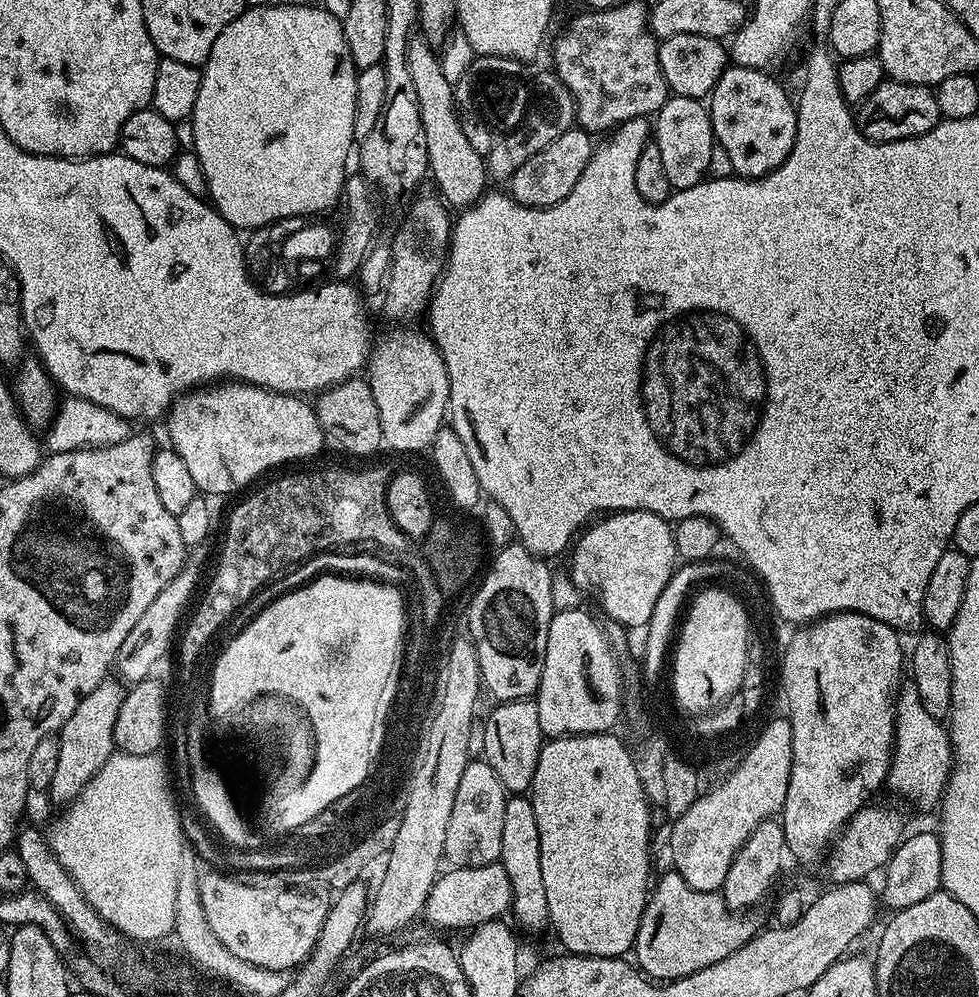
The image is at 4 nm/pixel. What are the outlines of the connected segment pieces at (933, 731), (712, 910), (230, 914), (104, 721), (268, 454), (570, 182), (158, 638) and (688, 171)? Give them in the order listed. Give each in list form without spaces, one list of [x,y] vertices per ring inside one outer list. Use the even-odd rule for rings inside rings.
[[[901,683],[895,698],[896,742],[892,745],[886,788],[894,795],[901,796],[896,797],[901,801],[909,800],[920,808],[935,809],[944,795],[948,775],[952,773],[952,742],[948,739],[948,729],[941,721],[930,718],[912,683]]]
[[[668,870],[657,884],[655,881],[648,903],[644,906],[634,945],[634,963],[643,975],[653,981],[681,980],[690,974],[698,974],[698,970],[706,970],[706,966],[714,966],[714,962],[722,962],[722,958],[730,958],[730,954],[753,940],[761,928],[762,924],[759,924],[752,914],[741,914],[728,908],[720,892],[694,890],[686,886],[686,882],[675,870]]]
[[[227,871],[204,872],[200,878],[198,894],[202,894],[202,907],[206,914],[206,922],[210,922],[210,930],[214,930],[214,938],[234,954],[242,962],[250,962],[250,966],[264,966],[266,970],[295,970],[308,959],[312,948],[318,942],[319,931],[326,922],[329,901],[320,896],[311,896],[311,891],[299,887],[260,888],[252,896],[252,888],[244,880],[235,880],[235,875]],[[252,916],[256,919],[256,940],[252,940]]]
[[[119,679],[103,680],[94,686],[94,690],[90,690],[90,694],[86,694],[86,698],[82,698],[82,702],[78,702],[78,710],[74,710],[74,714],[70,714],[70,718],[66,718],[60,727],[58,766],[54,782],[50,782],[47,791],[54,803],[59,806],[71,805],[88,785],[90,778],[94,778],[94,774],[98,774],[98,770],[102,770],[102,766],[106,766],[106,762],[112,759],[117,751],[114,743],[114,718],[118,718],[118,710],[122,710],[125,691],[125,685]]]
[[[212,382],[173,400],[166,413],[167,443],[186,462],[190,478],[205,497],[228,496],[279,464],[308,460],[323,450],[326,435],[315,407],[306,401],[253,384]]]
[[[583,130],[558,134],[558,138],[554,138],[546,150],[538,150],[538,154],[526,158],[526,162],[518,166],[510,181],[512,199],[525,204],[527,208],[549,208],[562,202],[562,198],[574,190],[574,182],[578,182],[582,170],[586,170],[590,162],[594,151],[592,140],[593,137]]]
[[[188,562],[170,583],[162,586],[158,598],[154,598],[154,602],[150,602],[150,606],[146,606],[142,618],[138,618],[138,622],[134,622],[134,630],[130,630],[130,634],[126,634],[126,638],[116,655],[114,665],[115,675],[125,685],[137,684],[139,680],[147,680],[155,673],[152,671],[155,670],[156,663],[167,654],[168,647],[170,649],[173,647],[174,637],[186,616],[184,607],[187,606],[188,599],[191,598],[195,588],[196,568],[192,562]]]
[[[669,95],[668,101],[654,116],[654,143],[658,146],[658,154],[662,154],[662,162],[673,189],[699,184],[709,175],[712,148],[714,152],[712,119],[708,116],[707,107],[689,96]]]

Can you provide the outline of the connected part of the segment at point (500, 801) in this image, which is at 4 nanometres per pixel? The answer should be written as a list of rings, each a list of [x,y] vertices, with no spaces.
[[[482,758],[469,759],[466,770],[462,770],[462,782],[458,782],[458,794],[454,794],[454,810],[450,810],[450,826],[446,826],[444,860],[453,868],[477,868],[497,863],[502,850],[502,814],[506,811],[508,796],[498,774]]]

